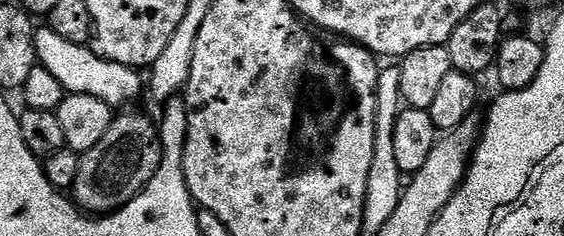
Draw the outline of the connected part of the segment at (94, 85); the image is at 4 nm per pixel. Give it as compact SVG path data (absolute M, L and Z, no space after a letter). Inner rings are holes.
M47 28L36 30L36 60L53 74L68 94L94 96L113 108L120 108L127 98L138 97L140 86L142 90L142 78L136 75L139 73L133 67L123 66L98 56L91 45L70 44L70 40L62 40L58 32Z

